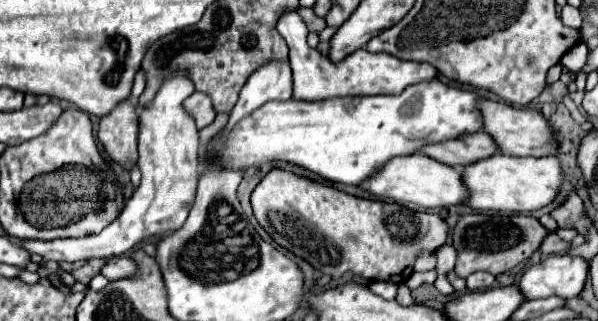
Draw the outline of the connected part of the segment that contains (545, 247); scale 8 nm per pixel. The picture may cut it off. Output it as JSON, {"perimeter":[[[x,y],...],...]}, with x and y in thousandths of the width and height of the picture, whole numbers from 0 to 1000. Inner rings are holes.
{"perimeter":[[[920,726],[920,732],[910,745],[903,782],[906,782],[910,794],[920,794],[920,788],[940,788],[940,782],[950,782],[950,769],[953,769],[953,751],[940,751],[930,726]]]}

